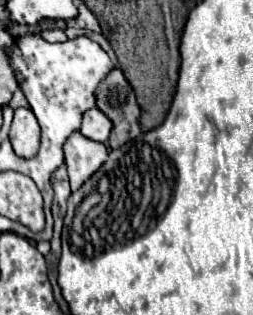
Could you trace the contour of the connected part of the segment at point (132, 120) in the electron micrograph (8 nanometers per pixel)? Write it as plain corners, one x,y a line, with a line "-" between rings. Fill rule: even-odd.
119,68
109,72
109,76
99,86
97,108
113,122
113,134
109,138
111,148
119,148
127,140
133,140
141,134
139,106
133,88
129,86

